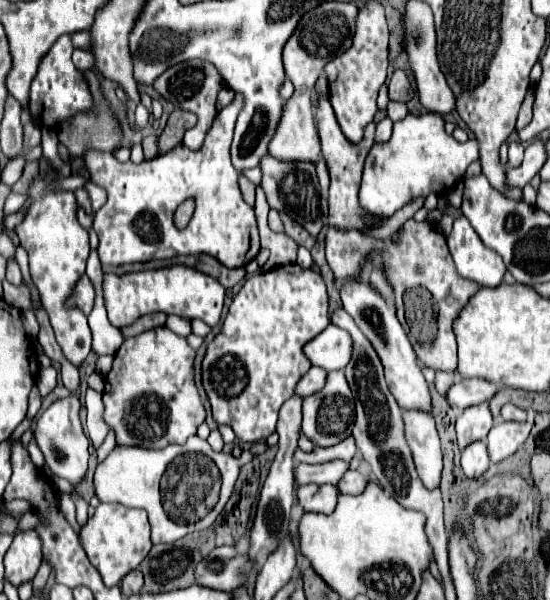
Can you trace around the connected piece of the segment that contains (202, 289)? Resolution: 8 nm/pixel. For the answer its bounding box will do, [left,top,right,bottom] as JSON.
[102,265,226,325]

